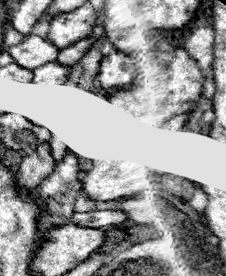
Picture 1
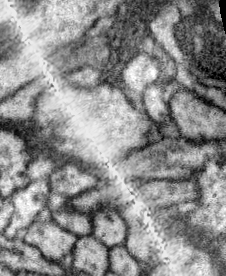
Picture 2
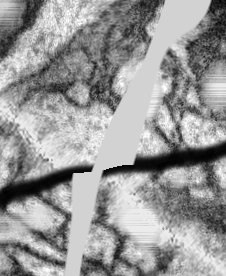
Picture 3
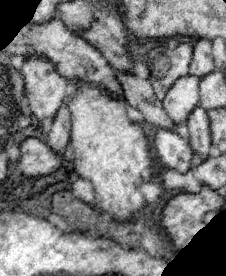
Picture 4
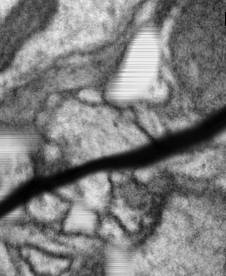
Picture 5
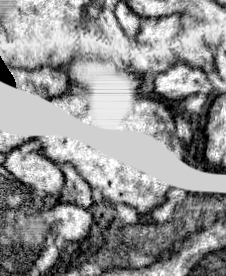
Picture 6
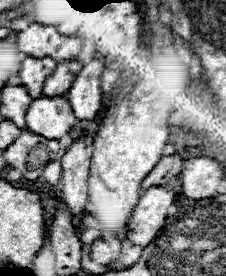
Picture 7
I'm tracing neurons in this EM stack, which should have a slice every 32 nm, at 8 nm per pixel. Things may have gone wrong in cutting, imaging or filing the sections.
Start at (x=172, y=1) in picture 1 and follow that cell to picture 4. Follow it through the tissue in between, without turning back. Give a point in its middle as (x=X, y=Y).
(x=183, y=219)

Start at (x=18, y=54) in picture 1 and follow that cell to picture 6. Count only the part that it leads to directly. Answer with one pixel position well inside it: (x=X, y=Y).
(x=159, y=31)

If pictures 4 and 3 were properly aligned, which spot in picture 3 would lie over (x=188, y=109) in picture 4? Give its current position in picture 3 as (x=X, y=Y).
(x=104, y=206)

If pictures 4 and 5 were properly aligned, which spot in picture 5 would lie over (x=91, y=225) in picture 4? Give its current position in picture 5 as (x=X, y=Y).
(x=58, y=78)

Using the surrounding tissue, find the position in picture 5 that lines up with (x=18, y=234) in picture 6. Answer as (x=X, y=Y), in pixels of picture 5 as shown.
(x=195, y=48)

